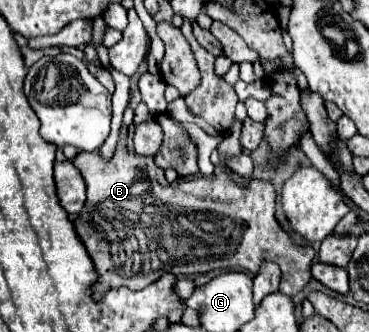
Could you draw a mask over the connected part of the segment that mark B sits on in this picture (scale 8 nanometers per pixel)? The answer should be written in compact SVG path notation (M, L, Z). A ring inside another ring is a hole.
M124 127L116 153L110 161L104 161L98 151L80 151L72 163L82 173L88 189L86 209L74 219L74 229L80 241L84 243L98 275L98 279L92 283L92 299L96 301L100 301L106 291L114 287L128 287L138 291L154 283L162 273L194 275L208 273L214 269L244 269L256 275L260 265L266 261L278 263L282 271L280 293L292 297L310 279L310 263L314 259L314 249L310 245L296 245L290 235L280 227L274 217L276 191L268 181L250 177L248 183L240 187L232 179L232 171L226 165L216 165L212 177L198 177L192 181L178 179L168 185L162 169L154 163L152 157L128 153Z

